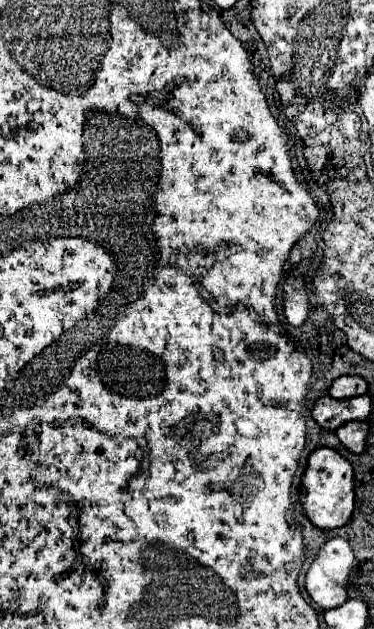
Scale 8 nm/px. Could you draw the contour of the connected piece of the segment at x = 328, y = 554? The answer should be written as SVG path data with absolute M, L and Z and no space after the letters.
M331 538L311 564L305 580L307 594L323 610L337 608L349 600L347 584L355 554L345 538Z

